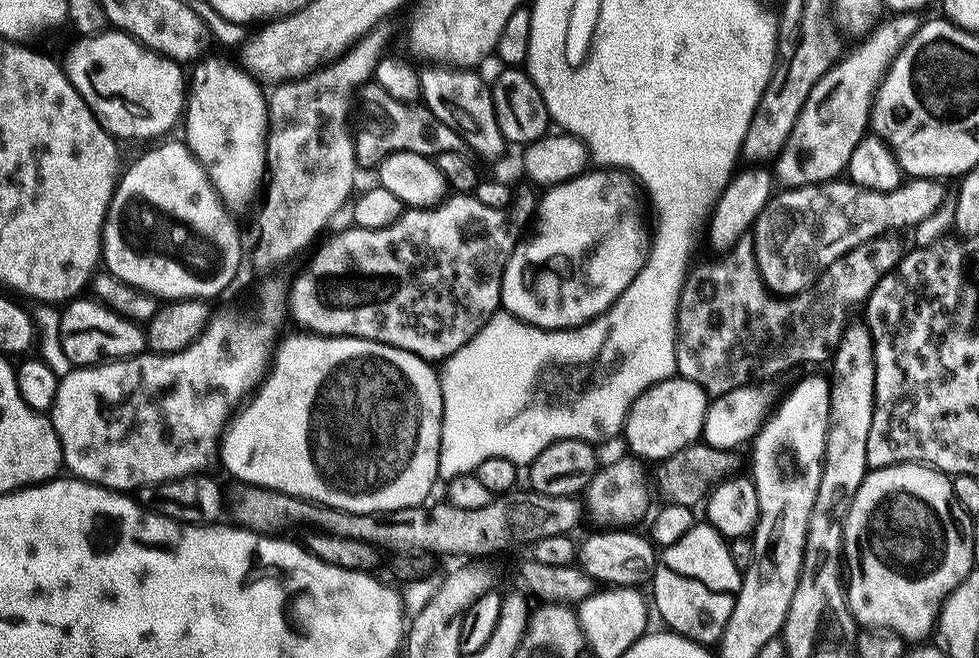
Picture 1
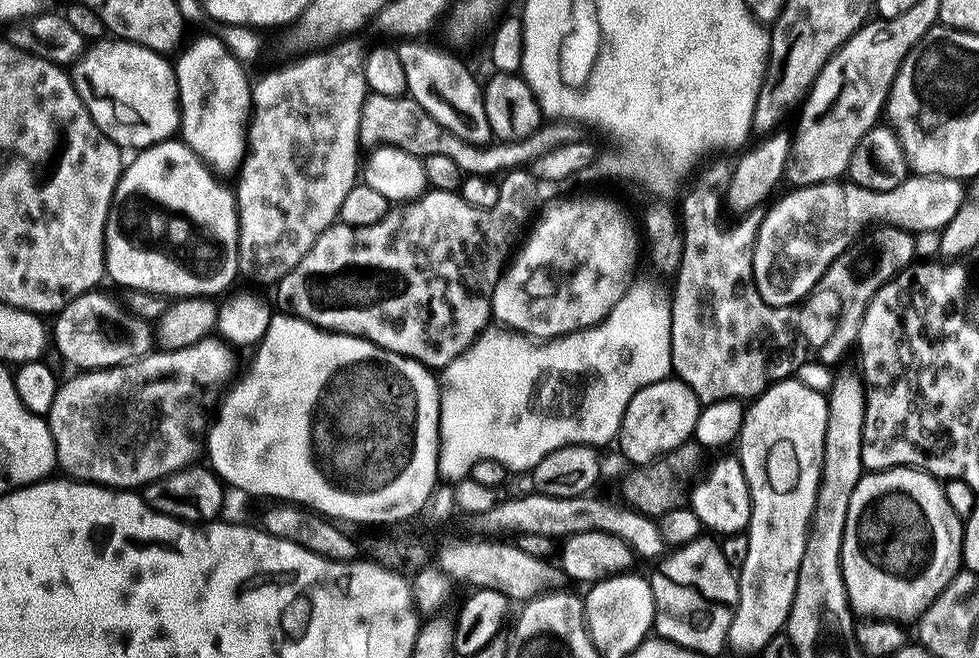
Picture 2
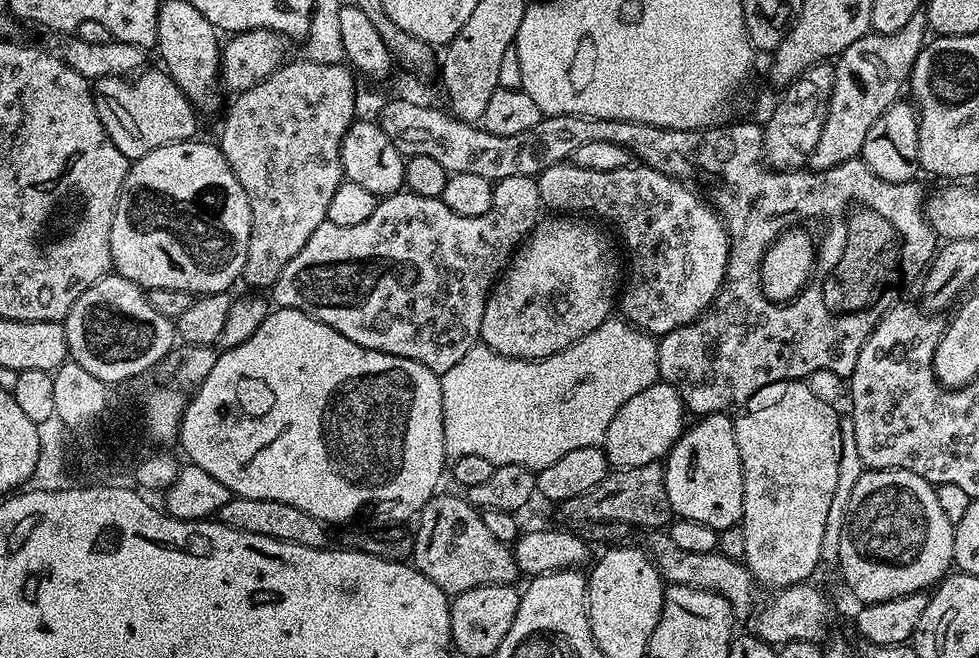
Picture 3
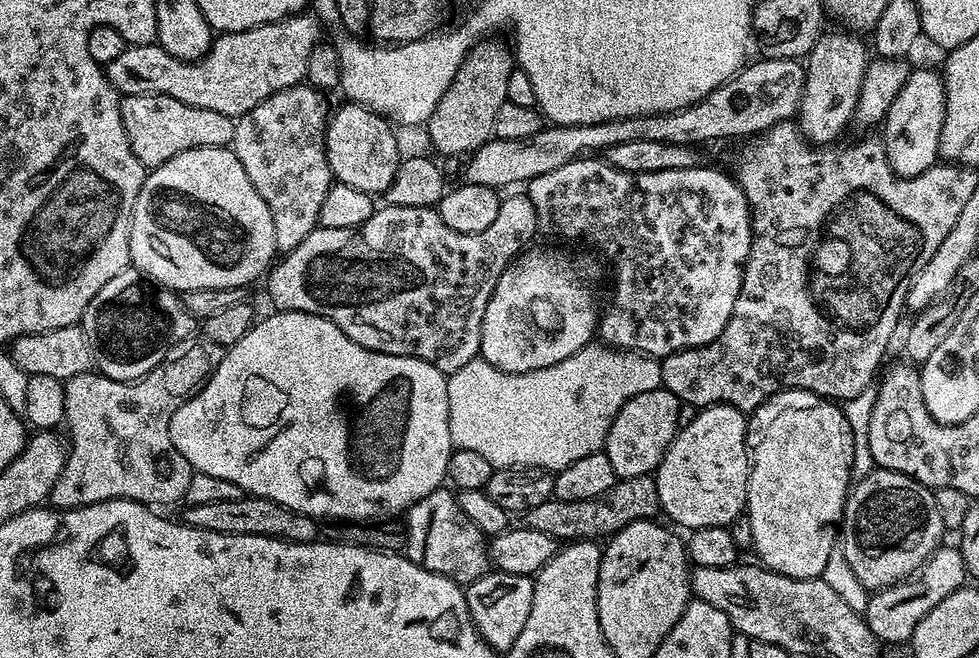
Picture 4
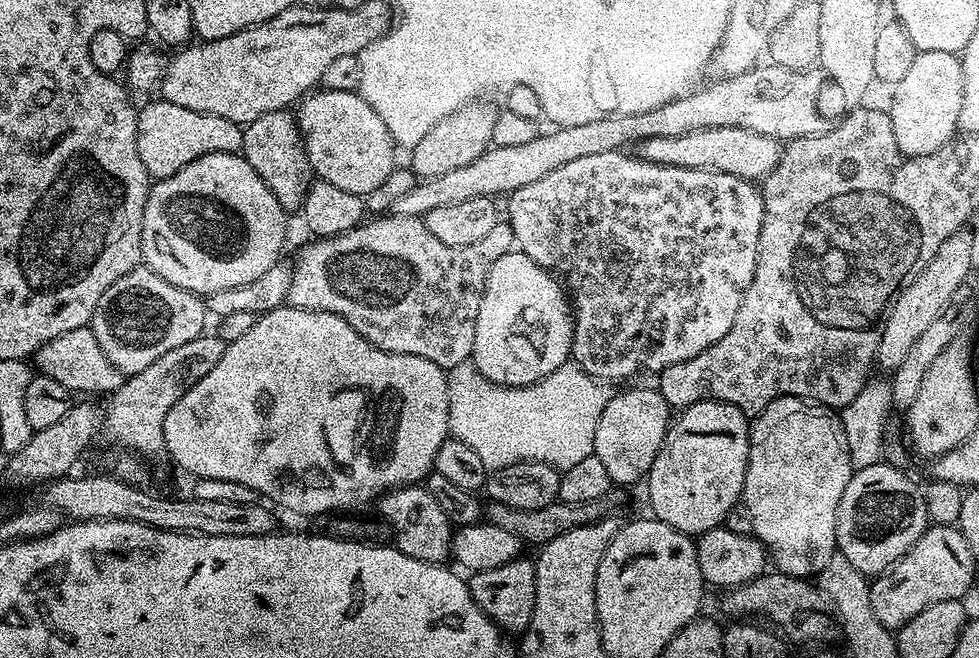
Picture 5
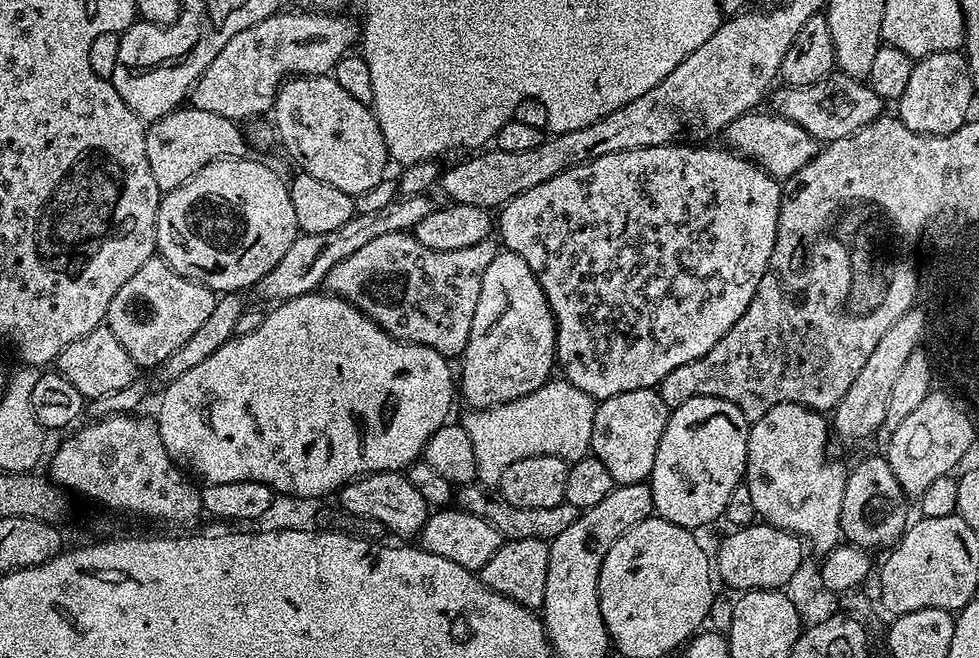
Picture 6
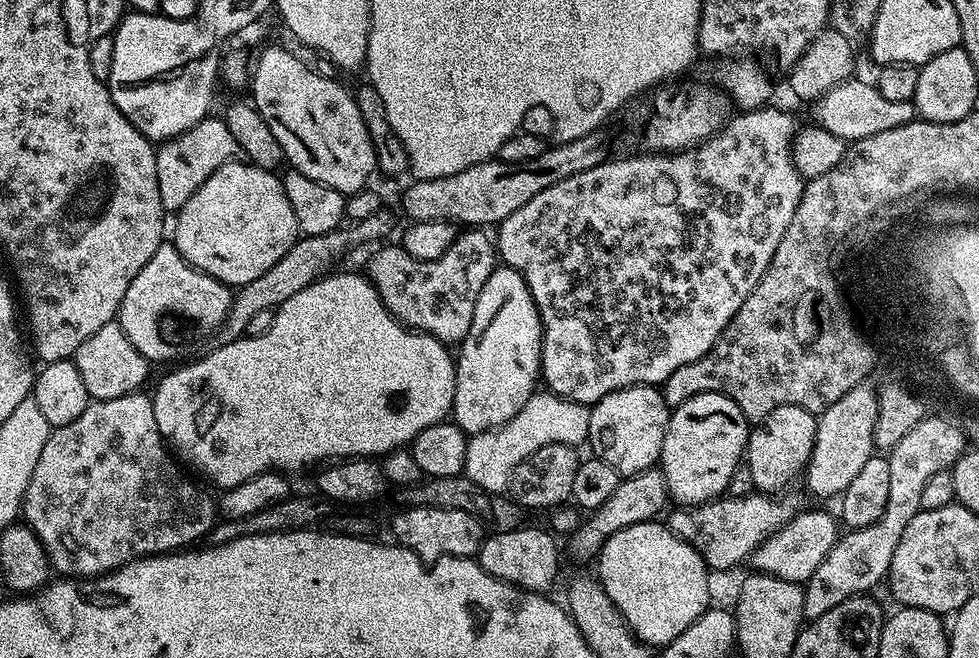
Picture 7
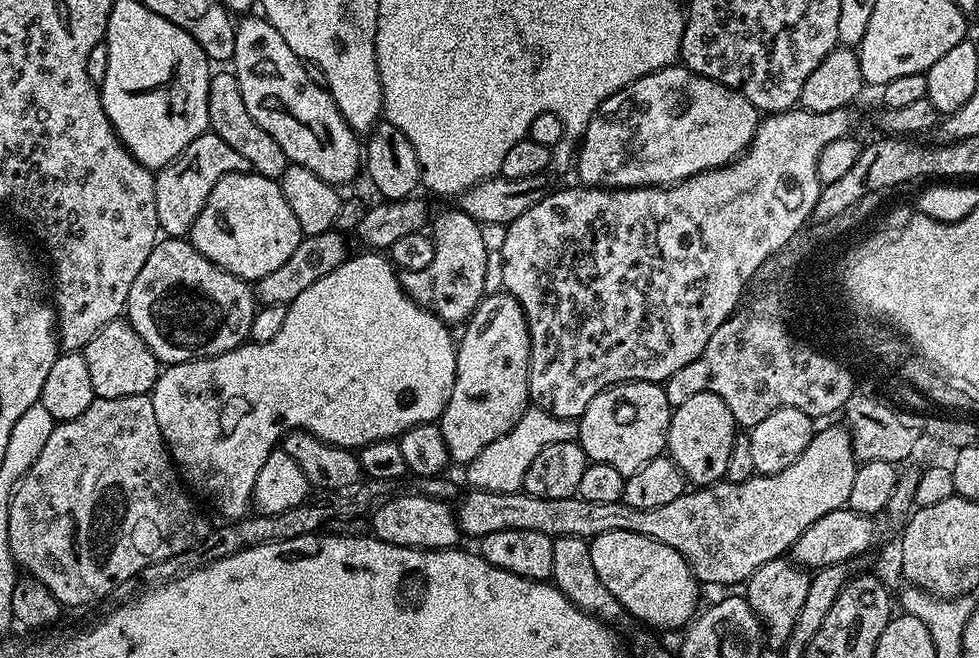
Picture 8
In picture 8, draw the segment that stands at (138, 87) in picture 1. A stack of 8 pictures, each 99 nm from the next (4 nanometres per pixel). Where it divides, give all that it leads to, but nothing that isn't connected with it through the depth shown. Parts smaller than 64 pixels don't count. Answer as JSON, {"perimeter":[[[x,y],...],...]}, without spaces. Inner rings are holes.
{"perimeter":[[[206,131],[194,138],[194,142],[190,142],[190,146],[178,154],[178,158],[155,173],[154,206],[158,206],[161,233],[168,238],[187,237],[194,226],[194,218],[198,218],[202,206],[206,206],[206,198],[210,198],[210,190],[214,190],[214,186],[218,186],[226,174],[246,172],[249,168],[246,158],[213,131]]]}

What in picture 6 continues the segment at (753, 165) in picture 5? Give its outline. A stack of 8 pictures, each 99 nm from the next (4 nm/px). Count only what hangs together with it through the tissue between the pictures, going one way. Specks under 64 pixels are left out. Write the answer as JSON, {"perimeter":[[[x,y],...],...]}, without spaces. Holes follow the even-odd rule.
{"perimeter":[[[750,111],[727,124],[722,131],[722,138],[725,140],[723,143],[731,151],[759,164],[777,180],[789,180],[791,176],[798,174],[798,170],[802,170],[802,166],[806,166],[806,162],[816,157],[818,142],[809,132],[802,130],[798,122],[790,122],[790,118],[779,114],[771,116],[768,112],[760,111]]]}

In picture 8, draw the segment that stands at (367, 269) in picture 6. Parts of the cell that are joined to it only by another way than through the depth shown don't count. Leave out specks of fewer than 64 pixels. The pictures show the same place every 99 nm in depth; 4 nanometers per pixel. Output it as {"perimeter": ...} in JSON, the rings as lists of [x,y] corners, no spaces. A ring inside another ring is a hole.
{"perimeter":[[[452,206],[449,212],[435,213],[430,224],[430,235],[434,250],[434,258],[430,258],[430,266],[426,270],[414,270],[405,272],[400,276],[400,284],[404,287],[404,293],[418,306],[422,306],[428,312],[432,312],[437,318],[443,320],[449,326],[463,325],[472,317],[472,312],[486,295],[484,283],[488,280],[488,259],[490,253],[484,241],[484,230],[480,223],[470,214],[460,211],[459,207]]]}

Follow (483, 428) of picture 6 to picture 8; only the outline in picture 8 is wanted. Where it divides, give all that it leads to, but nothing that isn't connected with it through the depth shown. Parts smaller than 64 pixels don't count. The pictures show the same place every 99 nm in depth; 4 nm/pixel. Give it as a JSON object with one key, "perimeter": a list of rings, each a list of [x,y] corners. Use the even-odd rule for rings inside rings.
{"perimeter":[[[530,406],[518,418],[518,422],[502,438],[490,442],[478,458],[474,458],[466,465],[468,480],[475,490],[486,490],[487,492],[497,492],[498,494],[510,494],[521,491],[526,474],[526,466],[542,450],[542,446],[550,446],[550,442],[566,442],[576,440],[578,436],[578,424],[574,420],[563,420],[554,414],[546,414],[546,410]]]}

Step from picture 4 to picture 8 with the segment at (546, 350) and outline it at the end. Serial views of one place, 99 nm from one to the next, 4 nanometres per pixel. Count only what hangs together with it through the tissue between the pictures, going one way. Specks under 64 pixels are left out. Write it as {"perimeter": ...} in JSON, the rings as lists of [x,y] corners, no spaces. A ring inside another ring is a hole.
{"perimeter":[[[497,290],[496,293],[485,295],[484,299],[480,301],[480,305],[472,312],[472,317],[463,325],[462,331],[464,333],[458,336],[458,343],[456,345],[456,381],[454,382],[454,390],[450,402],[446,406],[446,410],[440,415],[438,421],[440,426],[440,433],[444,439],[444,447],[448,450],[449,461],[460,463],[460,466],[466,466],[474,458],[478,458],[478,454],[482,454],[482,450],[486,450],[486,446],[490,446],[490,442],[494,442],[498,438],[502,438],[502,434],[509,432],[512,427],[518,422],[518,418],[522,418],[522,414],[530,407],[528,398],[528,363],[530,362],[530,340],[528,334],[528,323],[522,314],[522,308],[507,292]]]}

